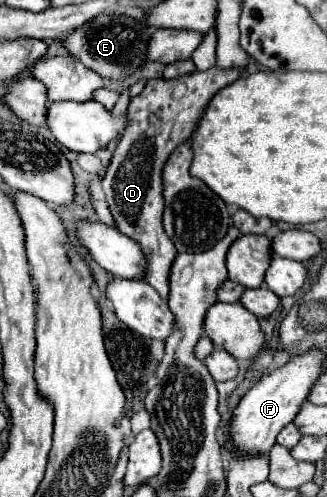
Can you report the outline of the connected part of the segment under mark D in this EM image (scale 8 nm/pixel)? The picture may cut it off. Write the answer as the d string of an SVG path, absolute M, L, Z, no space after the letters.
M211 68L205 72L193 72L177 80L149 80L139 96L129 104L131 124L123 134L111 164L101 180L103 192L109 202L109 210L117 220L119 232L137 240L149 260L145 280L167 300L167 272L177 250L163 230L163 166L169 154L183 144L197 128L207 104L227 84L239 78L239 70Z

